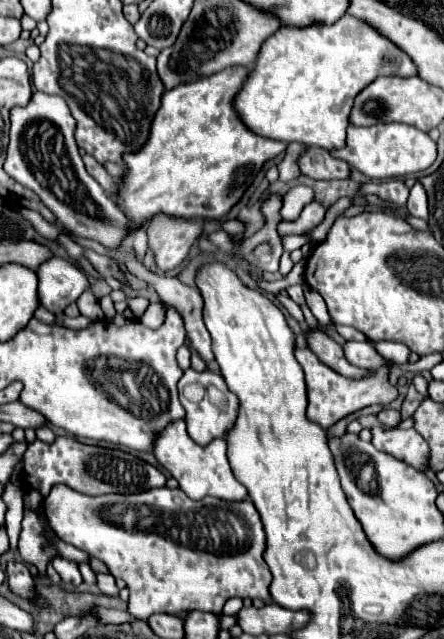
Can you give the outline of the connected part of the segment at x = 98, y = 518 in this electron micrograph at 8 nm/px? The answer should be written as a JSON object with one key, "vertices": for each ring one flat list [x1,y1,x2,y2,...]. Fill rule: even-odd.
{"vertices":[[65,485,53,487,45,499,45,515,51,529,65,543,71,543,93,557,101,559,113,577,121,577,131,589,127,611,141,621,147,621,155,613,191,613,191,611,217,611,221,613,229,597,249,597,271,601,269,583,271,571,263,559,265,553,265,531,259,511,249,499,223,501,217,497,205,497,203,501,175,503,169,487,157,487,139,495,81,495],[147,505,147,529,139,527,139,519,131,521,131,513,141,511]]}

